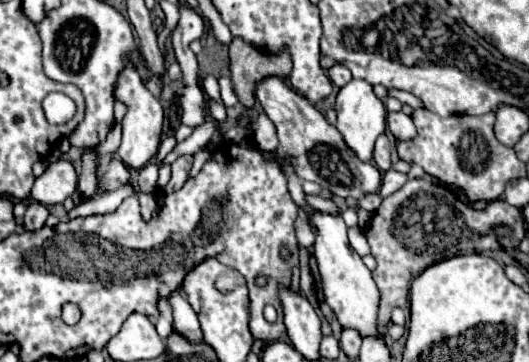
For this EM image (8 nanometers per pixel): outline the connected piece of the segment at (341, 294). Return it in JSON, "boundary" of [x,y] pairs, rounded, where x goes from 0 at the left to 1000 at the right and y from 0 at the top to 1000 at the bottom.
{"boundary":[[[595,586],[592,613],[599,624],[595,657],[595,713],[607,757],[607,796],[614,834],[626,845],[633,878],[648,906],[675,912],[686,934],[713,928],[713,862],[716,862],[716,796],[686,729],[682,707],[664,685],[656,663],[656,624],[645,597],[626,597],[614,586]]]}

